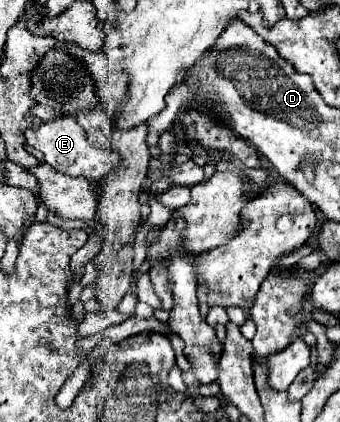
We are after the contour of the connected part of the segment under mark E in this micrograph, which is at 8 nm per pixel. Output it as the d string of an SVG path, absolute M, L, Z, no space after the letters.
M57 117L49 123L43 123L37 129L27 129L25 143L29 147L35 147L37 151L41 151L45 157L45 163L51 165L57 173L65 173L69 177L85 177L91 183L103 179L121 161L119 153L115 153L115 151L109 153L101 147L89 145L85 131L79 127L79 123L73 117Z

